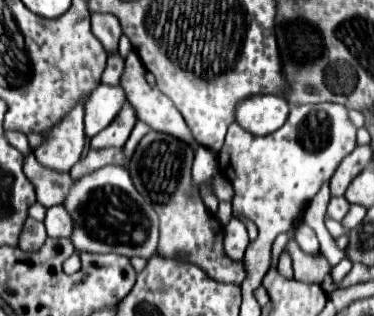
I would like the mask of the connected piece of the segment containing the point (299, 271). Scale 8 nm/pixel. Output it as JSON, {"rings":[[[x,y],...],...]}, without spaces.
{"rings":[[[289,242],[287,250],[291,252],[293,270],[295,270],[297,280],[301,280],[301,282],[321,282],[325,278],[325,274],[329,272],[329,264],[327,264],[325,258],[313,258],[313,256],[305,254],[303,250],[299,250],[299,246],[295,242]]]}

